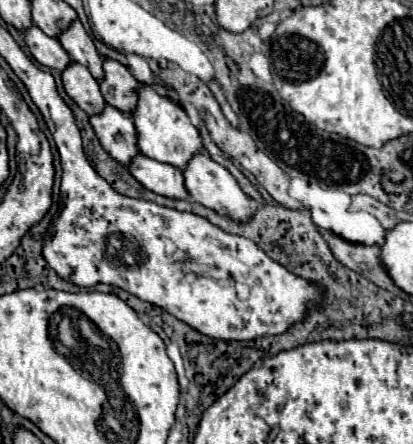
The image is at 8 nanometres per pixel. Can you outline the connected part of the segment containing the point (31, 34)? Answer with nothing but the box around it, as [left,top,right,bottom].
[24,26,70,70]

